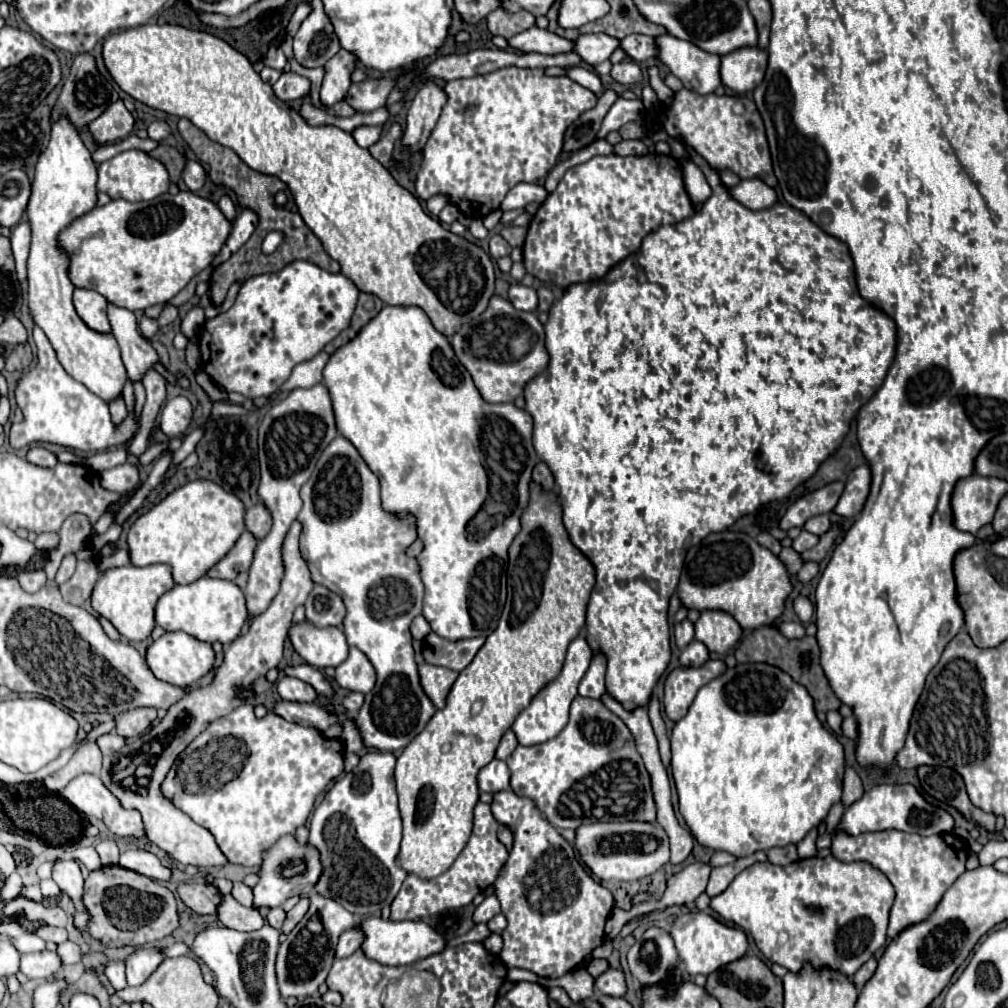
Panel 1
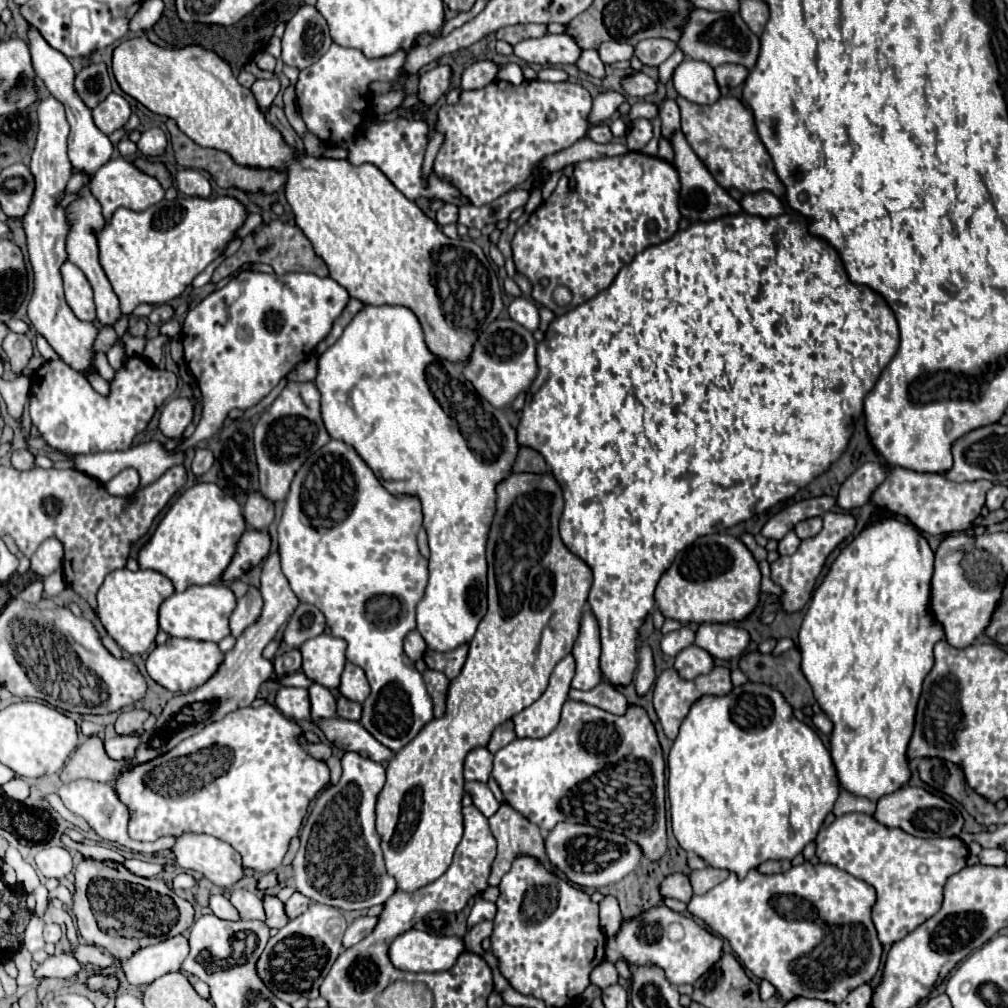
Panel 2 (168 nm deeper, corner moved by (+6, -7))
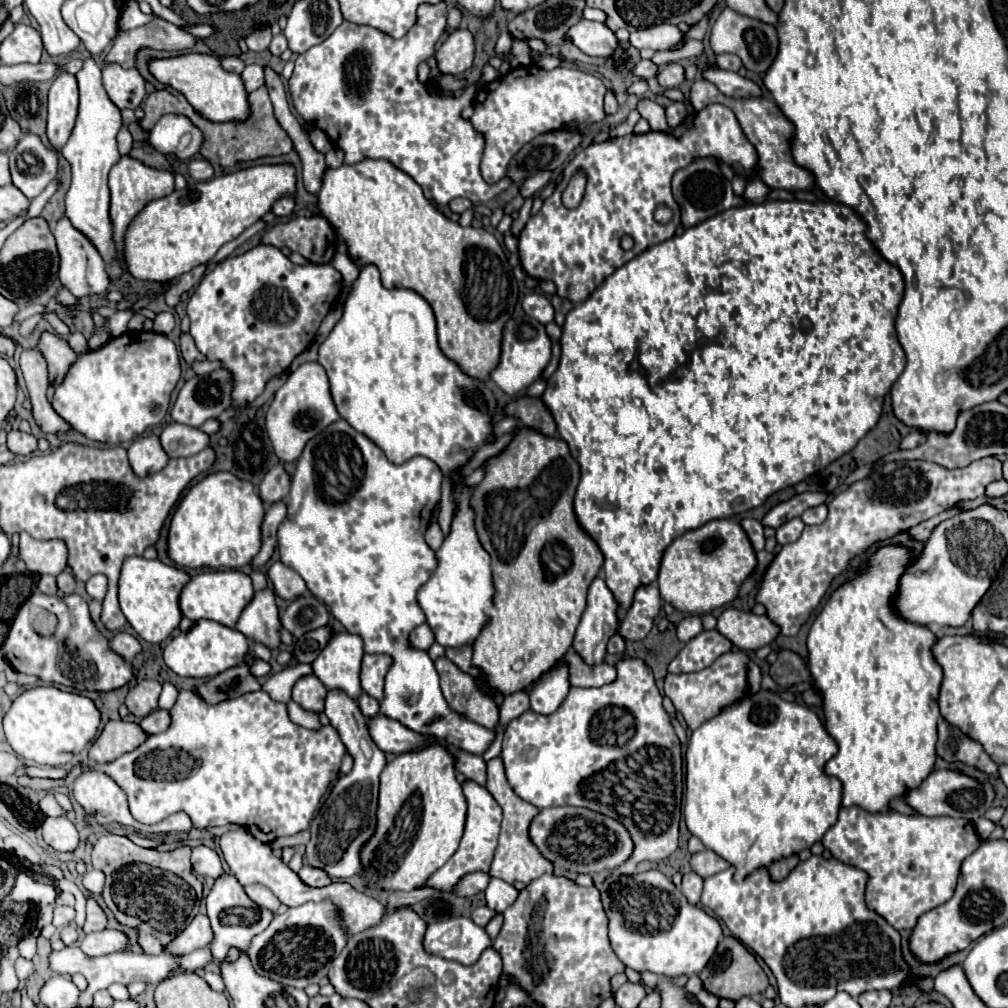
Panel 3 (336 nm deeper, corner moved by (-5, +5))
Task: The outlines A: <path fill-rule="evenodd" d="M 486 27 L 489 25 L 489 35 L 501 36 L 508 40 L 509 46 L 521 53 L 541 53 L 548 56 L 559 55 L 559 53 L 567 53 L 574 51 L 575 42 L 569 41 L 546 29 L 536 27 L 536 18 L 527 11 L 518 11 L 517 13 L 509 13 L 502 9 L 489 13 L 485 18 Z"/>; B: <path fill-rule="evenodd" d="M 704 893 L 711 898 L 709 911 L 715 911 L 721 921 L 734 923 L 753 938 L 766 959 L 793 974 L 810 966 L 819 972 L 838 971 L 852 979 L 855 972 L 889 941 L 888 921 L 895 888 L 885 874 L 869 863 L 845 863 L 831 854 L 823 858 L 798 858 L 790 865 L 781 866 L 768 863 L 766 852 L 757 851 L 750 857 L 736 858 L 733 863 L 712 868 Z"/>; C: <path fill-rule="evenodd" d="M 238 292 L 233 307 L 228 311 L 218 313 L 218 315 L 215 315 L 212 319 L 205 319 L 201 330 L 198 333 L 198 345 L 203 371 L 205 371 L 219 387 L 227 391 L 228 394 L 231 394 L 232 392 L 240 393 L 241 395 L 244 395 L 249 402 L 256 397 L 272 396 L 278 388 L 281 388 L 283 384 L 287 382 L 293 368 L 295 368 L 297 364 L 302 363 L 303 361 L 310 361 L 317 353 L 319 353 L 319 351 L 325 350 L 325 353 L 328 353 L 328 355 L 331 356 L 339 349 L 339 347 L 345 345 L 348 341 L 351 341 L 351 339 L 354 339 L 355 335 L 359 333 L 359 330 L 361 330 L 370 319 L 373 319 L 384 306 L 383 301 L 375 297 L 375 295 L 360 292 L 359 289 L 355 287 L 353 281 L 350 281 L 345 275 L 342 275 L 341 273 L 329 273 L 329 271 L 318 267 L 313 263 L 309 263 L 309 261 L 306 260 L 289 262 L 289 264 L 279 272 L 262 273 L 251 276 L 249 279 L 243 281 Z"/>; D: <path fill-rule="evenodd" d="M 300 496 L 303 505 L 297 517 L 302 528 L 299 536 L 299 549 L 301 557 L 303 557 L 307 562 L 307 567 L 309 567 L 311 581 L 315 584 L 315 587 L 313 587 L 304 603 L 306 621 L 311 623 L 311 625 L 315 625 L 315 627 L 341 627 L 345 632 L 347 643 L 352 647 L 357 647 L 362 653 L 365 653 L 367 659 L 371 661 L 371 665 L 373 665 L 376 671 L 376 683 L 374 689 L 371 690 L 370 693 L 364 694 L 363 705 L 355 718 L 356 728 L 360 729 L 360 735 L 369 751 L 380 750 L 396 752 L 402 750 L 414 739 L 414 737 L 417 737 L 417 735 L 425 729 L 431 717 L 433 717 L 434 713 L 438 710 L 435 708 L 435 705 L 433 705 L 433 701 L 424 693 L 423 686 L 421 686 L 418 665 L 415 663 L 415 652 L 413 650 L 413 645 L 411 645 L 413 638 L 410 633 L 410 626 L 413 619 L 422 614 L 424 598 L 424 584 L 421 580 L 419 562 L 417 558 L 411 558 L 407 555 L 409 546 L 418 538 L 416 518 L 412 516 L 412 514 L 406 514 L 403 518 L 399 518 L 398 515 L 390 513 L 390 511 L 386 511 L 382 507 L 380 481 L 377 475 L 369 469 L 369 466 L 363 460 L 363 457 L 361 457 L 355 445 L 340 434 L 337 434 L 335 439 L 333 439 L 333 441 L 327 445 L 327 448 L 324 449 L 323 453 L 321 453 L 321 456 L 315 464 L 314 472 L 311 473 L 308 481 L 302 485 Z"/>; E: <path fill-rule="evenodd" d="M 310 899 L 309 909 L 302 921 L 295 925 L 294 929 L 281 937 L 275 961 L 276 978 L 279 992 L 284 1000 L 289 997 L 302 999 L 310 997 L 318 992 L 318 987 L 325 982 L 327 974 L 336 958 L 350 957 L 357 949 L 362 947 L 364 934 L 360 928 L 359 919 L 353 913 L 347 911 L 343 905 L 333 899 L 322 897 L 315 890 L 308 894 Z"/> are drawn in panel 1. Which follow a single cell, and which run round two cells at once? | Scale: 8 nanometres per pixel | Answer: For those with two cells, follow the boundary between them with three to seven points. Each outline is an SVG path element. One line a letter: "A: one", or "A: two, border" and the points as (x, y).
A: two, border (535, 26), (517, 32), (507, 39)
B: two, border (766, 861), (756, 860), (747, 866), (721, 892), (711, 898)
C: two, border (360, 292), (349, 323), (324, 349)
D: two, border (315, 584), (325, 586), (342, 600), (345, 613), (341, 626)
E: two, border (358, 923), (348, 928), (337, 939), (335, 945), (336, 957)

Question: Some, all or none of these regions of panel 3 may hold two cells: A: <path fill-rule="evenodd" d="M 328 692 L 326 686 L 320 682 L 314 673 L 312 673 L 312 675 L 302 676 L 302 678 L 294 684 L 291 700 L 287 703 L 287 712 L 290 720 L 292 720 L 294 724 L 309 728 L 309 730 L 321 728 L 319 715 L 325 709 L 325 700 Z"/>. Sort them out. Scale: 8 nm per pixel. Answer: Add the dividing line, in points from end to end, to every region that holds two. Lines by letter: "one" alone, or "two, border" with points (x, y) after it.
A: two, border (291, 700), (301, 707), (319, 714)

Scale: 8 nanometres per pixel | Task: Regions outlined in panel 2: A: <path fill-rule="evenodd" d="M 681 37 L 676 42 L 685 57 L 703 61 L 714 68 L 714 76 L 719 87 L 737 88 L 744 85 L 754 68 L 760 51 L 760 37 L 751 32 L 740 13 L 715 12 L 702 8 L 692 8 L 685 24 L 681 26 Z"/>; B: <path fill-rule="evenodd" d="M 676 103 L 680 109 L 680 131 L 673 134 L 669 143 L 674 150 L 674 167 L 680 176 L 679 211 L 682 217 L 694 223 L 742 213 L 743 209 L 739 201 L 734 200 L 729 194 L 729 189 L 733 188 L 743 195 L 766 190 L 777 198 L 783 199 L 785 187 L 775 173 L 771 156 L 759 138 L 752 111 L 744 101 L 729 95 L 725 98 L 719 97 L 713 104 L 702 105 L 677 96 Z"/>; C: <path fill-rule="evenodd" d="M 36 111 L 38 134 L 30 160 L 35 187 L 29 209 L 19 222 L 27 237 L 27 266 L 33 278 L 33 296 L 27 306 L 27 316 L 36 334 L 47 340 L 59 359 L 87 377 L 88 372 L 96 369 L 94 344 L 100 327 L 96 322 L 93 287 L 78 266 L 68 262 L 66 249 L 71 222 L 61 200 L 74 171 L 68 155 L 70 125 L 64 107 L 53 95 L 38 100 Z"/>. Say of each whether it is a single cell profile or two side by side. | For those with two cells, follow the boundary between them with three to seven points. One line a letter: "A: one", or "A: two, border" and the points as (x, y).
A: two, border (714, 69), (718, 65), (731, 62), (740, 63), (749, 71)
B: two, border (679, 131), (684, 135), (686, 142), (712, 177), (728, 191)
C: two, border (67, 260), (60, 267), (64, 299), (72, 313), (79, 319), (85, 322), (95, 322)

